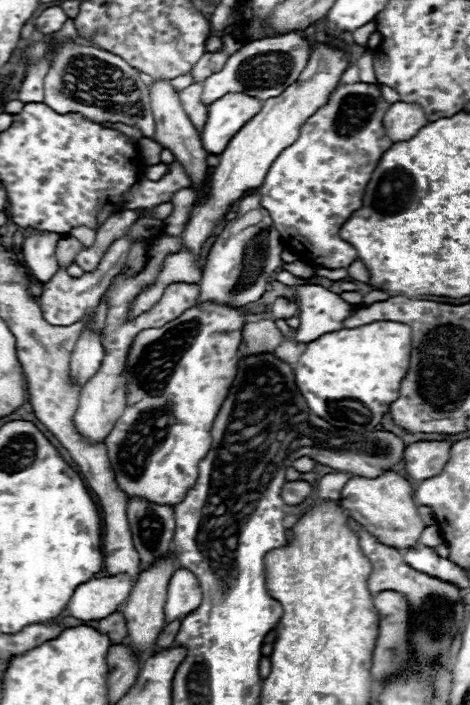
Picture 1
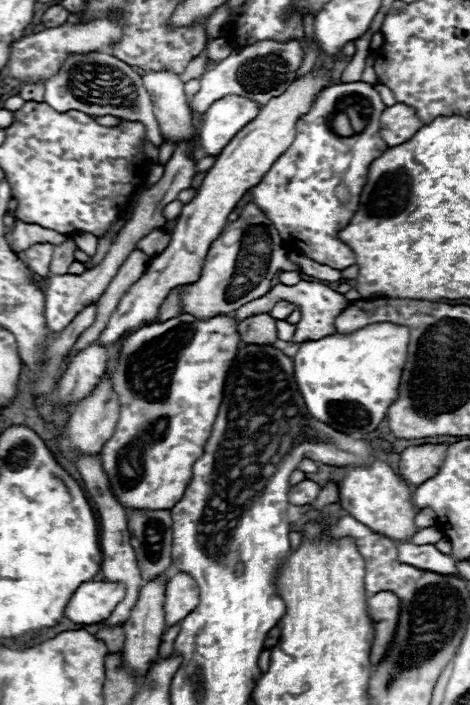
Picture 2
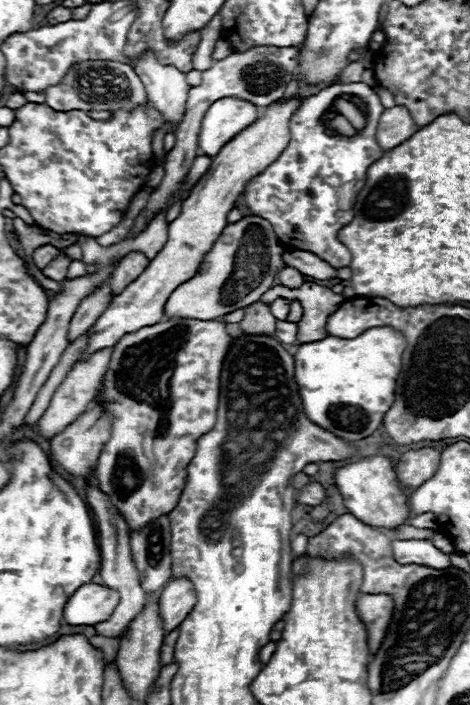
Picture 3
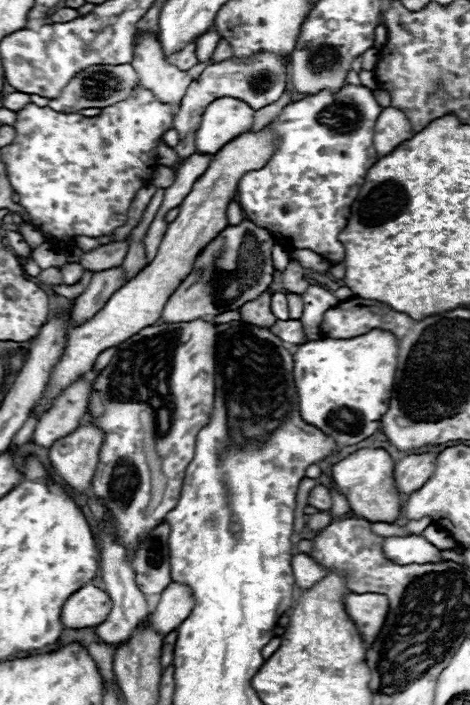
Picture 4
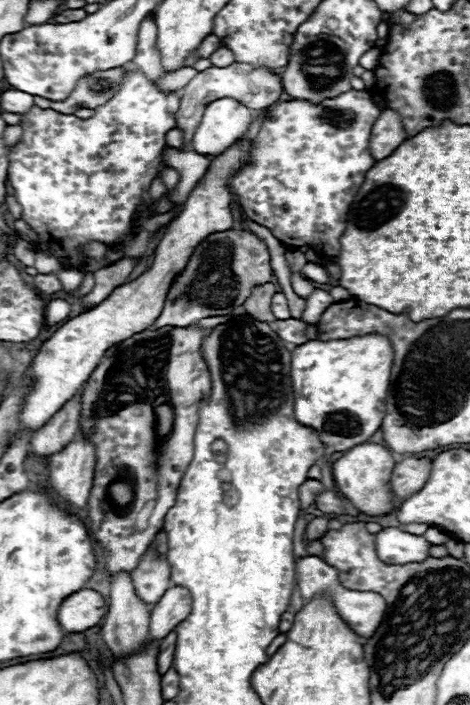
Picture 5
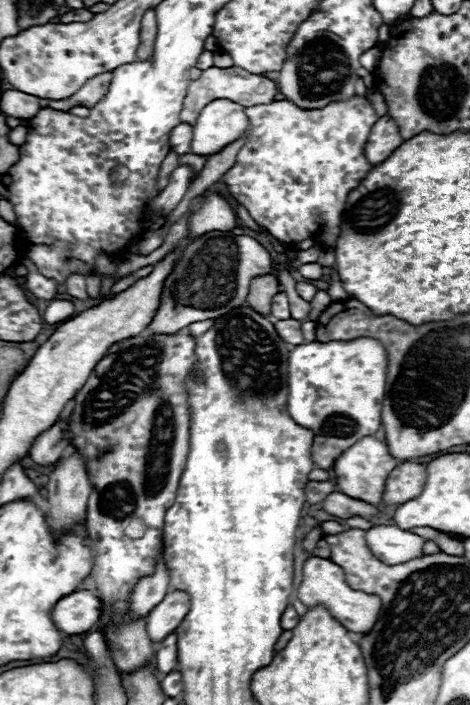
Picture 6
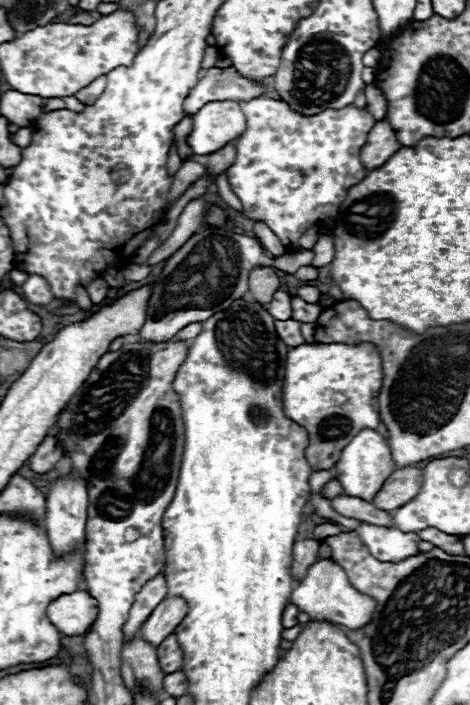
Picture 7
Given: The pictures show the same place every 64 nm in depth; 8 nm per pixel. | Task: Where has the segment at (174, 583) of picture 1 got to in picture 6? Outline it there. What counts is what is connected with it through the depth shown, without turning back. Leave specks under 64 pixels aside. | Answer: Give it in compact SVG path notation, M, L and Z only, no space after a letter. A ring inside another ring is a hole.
M168 592L162 604L154 606L146 618L146 632L152 642L162 642L190 612L190 596L186 592Z

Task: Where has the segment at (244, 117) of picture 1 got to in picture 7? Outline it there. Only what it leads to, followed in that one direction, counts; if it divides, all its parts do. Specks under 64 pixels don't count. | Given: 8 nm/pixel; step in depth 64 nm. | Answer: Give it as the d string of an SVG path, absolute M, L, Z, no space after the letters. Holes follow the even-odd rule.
M216 100L198 110L188 146L194 154L206 156L218 152L246 130L246 116L238 102Z

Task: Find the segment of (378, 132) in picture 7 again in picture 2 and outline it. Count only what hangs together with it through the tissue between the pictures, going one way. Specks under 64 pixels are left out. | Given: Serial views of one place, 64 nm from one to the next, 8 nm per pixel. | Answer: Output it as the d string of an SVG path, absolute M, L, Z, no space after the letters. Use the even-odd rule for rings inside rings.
M400 102L388 106L386 112L380 116L380 134L388 146L410 140L422 126L424 124L420 122L416 110Z

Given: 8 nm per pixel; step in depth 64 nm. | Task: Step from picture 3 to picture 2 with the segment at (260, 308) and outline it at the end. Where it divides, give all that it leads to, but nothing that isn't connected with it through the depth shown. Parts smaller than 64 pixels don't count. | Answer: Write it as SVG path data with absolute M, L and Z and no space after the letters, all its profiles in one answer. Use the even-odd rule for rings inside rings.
M260 314L254 318L246 318L238 324L238 332L244 344L274 344L278 340L276 320L270 314Z

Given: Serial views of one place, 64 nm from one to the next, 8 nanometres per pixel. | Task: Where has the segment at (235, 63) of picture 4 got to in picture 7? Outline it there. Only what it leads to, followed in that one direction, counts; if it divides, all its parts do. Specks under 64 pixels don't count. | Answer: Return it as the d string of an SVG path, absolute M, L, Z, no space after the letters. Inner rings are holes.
M210 68L204 78L190 90L184 104L184 114L194 116L204 104L214 100L252 100L264 96L268 88L262 82L240 76L236 68Z

